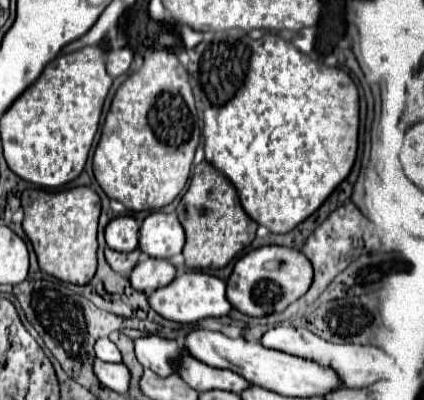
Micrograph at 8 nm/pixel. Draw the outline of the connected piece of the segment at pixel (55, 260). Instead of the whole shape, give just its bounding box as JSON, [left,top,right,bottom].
[24,186,100,284]

